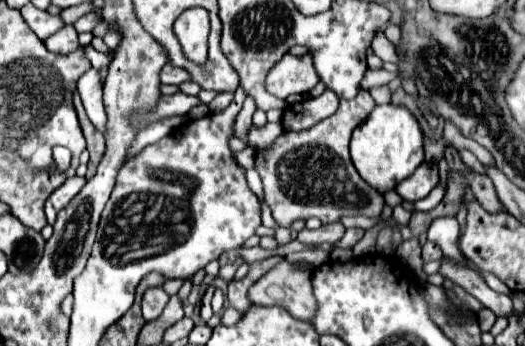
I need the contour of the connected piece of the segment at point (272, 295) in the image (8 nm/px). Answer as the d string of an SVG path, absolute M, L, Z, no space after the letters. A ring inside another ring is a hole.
M281 260L277 266L273 266L263 278L259 278L249 288L251 302L261 304L261 306L281 306L291 316L295 316L299 320L311 320L315 316L315 310L317 310L317 302L315 302L315 296L313 296L313 286L311 286L313 268L315 266L307 264L305 260L301 260L301 262Z

